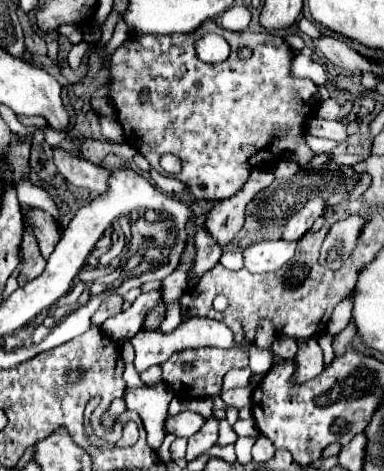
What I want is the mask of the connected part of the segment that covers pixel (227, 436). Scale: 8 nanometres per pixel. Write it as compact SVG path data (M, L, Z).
M225 420L225 422L221 422L221 432L219 432L219 444L221 444L221 446L227 446L227 444L235 444L235 440L237 440L237 434L233 432L231 424L227 424L227 420Z

